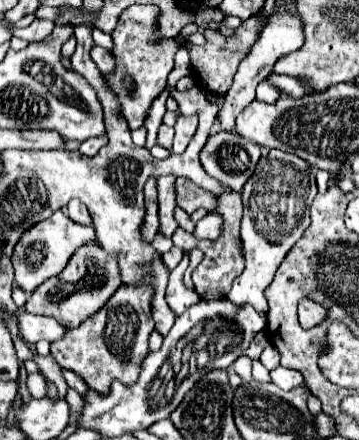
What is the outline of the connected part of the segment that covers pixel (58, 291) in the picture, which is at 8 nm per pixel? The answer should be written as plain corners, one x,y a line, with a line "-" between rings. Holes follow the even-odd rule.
84,245
76,251
76,255
70,259
68,267
60,275
42,283
28,297
26,311
54,317
60,325
72,329
84,323
84,319
92,317
96,311
100,311
100,307
104,307
104,303
116,293
118,287
120,287
118,261
112,255
108,255
100,245
-
92,277
102,277
102,285
96,285

